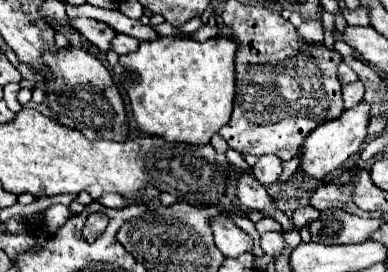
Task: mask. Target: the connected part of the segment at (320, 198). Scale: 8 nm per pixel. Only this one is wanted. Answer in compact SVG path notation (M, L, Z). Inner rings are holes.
M320 185L312 195L310 195L310 201L308 205L318 209L318 211L324 211L324 209L332 209L332 207L340 207L348 213L354 213L354 215L360 215L360 217L372 217L364 211L360 211L356 205L352 205L352 185L350 187L340 187L340 185Z

